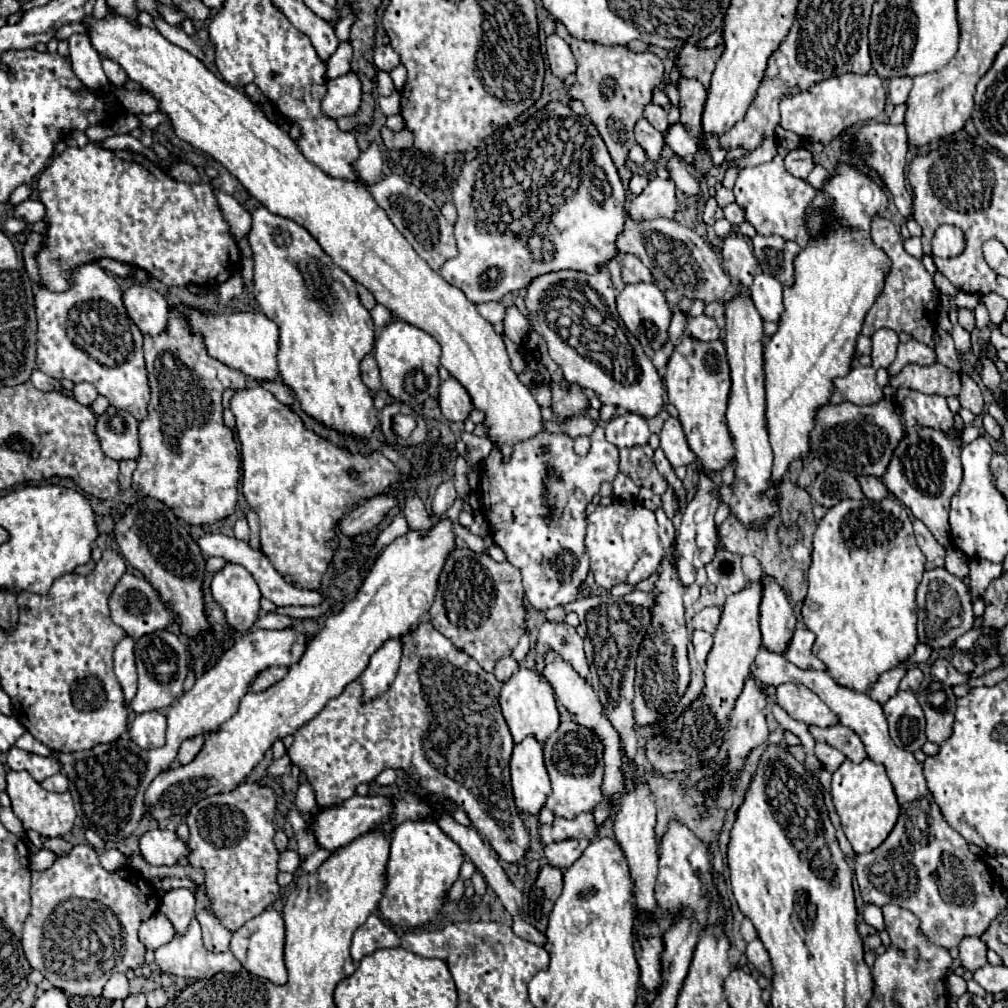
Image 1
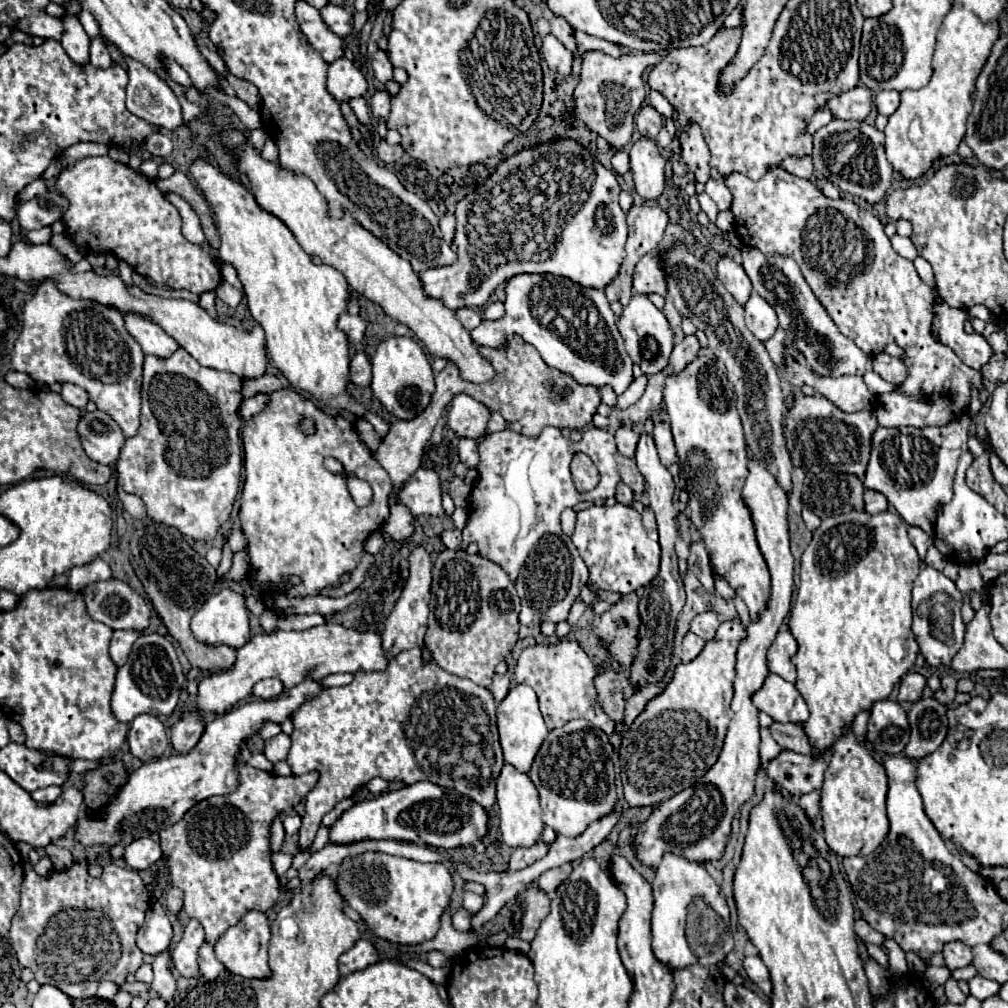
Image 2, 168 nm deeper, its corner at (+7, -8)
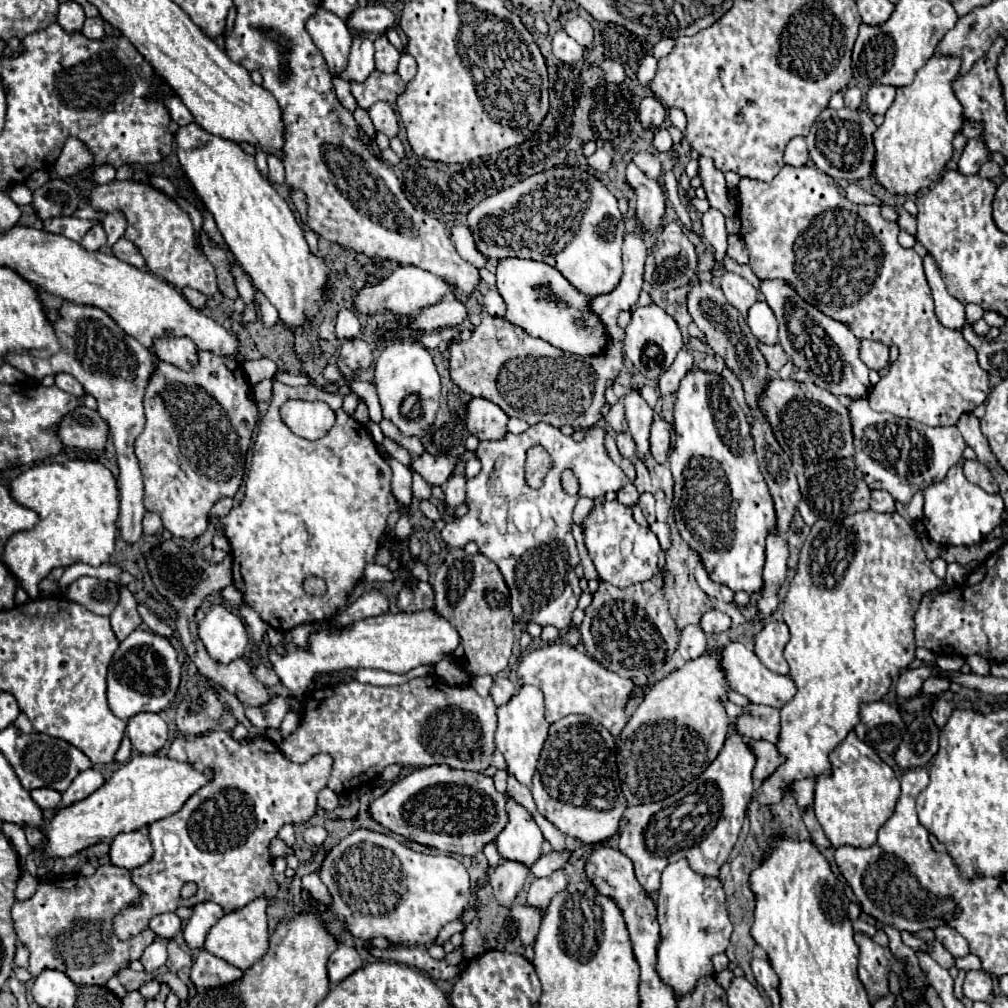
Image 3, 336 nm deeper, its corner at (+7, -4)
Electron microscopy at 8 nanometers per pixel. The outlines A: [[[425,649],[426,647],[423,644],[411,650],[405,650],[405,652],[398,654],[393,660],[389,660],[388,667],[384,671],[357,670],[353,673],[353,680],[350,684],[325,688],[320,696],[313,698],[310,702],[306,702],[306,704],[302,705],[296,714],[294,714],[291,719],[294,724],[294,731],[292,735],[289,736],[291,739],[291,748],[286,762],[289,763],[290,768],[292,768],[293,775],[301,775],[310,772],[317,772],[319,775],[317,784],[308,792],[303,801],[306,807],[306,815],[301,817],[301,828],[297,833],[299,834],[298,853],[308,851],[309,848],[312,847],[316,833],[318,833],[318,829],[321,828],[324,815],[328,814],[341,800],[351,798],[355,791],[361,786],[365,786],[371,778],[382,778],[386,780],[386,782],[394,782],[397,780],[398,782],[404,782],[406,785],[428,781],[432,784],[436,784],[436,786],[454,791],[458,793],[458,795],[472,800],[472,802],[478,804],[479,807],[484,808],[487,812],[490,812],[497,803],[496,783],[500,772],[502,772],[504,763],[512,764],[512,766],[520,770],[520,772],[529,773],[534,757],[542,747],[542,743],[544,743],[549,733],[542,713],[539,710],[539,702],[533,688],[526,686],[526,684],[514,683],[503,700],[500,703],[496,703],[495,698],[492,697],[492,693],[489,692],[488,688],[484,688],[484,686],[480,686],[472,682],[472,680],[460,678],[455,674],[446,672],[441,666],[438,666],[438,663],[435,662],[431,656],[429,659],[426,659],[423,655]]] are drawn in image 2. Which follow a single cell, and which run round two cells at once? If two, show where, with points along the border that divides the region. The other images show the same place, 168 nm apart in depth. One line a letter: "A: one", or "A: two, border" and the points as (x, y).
A: two, border (497, 703), (495, 709), (496, 727), (505, 762)

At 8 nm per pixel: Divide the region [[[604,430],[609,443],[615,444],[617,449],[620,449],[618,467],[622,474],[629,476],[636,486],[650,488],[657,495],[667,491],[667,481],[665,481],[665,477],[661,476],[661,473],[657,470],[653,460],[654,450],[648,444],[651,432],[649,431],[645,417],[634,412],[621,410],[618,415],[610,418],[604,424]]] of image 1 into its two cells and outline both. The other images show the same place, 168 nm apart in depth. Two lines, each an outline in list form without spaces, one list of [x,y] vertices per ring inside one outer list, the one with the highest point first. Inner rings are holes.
[[[624,410],[610,418],[604,424],[604,430],[606,439],[617,449],[648,444],[651,436],[645,417]]]
[[[649,444],[622,448],[619,454],[619,471],[629,476],[636,486],[650,488],[657,495],[667,491],[667,481],[654,464],[654,450]]]

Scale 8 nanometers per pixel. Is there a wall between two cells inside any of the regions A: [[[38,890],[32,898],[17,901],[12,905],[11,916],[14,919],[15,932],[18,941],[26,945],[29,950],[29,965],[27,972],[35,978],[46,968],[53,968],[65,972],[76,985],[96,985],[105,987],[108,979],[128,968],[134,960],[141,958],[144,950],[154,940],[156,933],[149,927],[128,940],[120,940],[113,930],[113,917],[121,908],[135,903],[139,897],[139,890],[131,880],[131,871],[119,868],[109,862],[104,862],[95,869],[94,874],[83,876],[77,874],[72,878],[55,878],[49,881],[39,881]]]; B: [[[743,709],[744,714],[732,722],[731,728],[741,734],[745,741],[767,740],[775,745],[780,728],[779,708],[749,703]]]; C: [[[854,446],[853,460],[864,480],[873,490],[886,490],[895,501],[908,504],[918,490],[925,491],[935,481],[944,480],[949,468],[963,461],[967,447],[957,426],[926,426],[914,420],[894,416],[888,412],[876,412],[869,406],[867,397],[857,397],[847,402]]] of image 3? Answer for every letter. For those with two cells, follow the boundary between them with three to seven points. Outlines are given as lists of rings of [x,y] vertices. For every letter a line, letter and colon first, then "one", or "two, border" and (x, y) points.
A: one
B: one
C: one

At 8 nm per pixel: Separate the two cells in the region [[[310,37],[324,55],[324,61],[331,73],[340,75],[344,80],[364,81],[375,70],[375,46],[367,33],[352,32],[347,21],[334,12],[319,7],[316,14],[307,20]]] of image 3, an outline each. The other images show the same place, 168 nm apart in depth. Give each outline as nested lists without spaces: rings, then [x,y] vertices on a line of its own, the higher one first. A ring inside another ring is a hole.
[[[319,7],[316,14],[307,20],[310,37],[324,55],[331,73],[340,75],[348,65],[354,32],[347,21],[334,12]]]
[[[354,32],[348,65],[340,76],[344,80],[364,81],[375,70],[375,46],[367,33]]]

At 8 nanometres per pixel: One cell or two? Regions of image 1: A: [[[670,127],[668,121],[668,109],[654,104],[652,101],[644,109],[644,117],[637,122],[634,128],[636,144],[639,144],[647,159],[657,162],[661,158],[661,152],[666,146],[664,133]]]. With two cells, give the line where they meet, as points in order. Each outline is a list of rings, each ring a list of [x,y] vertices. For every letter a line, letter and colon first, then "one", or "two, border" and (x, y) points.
A: two, border (644, 116), (655, 128), (663, 133)

